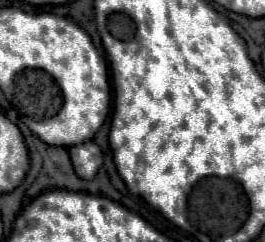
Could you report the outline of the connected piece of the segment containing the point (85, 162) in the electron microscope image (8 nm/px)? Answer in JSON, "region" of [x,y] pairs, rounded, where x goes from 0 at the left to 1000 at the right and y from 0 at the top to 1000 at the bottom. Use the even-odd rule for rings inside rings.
{"region":[[[325,583],[264,616],[264,657],[302,740],[347,740],[385,682],[385,624],[355,583]]]}

